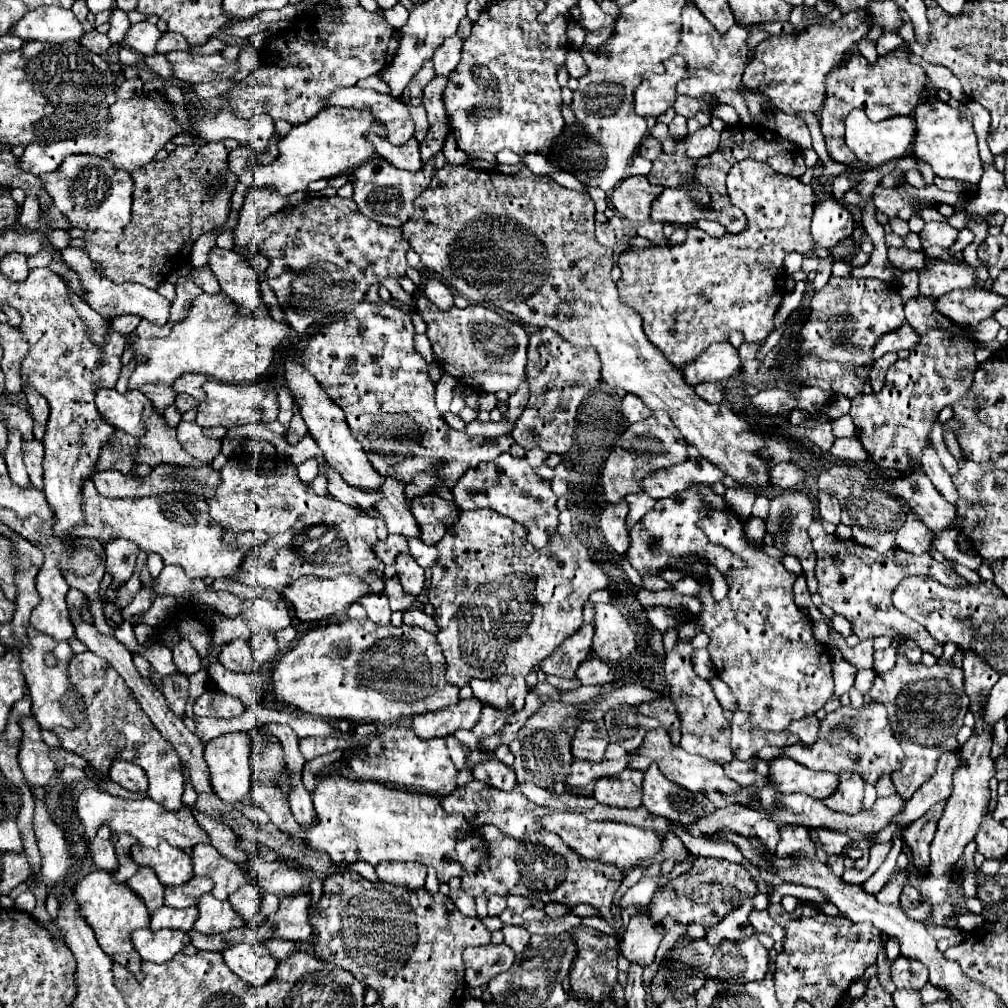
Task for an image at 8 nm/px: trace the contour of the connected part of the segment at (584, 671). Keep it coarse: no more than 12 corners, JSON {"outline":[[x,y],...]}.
{"outline":[[590,657],[580,663],[576,677],[582,685],[614,681],[606,661]]}

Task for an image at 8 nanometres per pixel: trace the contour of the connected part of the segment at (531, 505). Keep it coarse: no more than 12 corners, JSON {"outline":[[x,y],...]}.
{"outline":[[502,453],[468,469],[452,493],[488,507],[546,547],[560,513],[550,481]]}

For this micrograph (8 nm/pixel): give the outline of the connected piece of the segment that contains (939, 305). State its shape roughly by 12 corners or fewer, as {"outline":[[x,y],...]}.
{"outline":[[954,289],[936,311],[962,327],[976,327],[1004,305],[986,289]]}

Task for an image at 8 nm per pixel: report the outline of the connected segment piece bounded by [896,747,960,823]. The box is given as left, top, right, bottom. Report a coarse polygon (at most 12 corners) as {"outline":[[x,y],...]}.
{"outline":[[960,747],[940,755],[936,773],[896,817],[912,823],[952,793]]}

